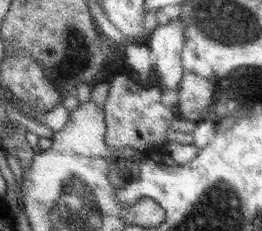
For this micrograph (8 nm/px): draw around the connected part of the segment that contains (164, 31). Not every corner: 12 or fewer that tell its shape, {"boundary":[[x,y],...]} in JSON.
{"boundary":[[179,17],[159,25],[147,45],[161,88],[178,88],[187,43]]}

